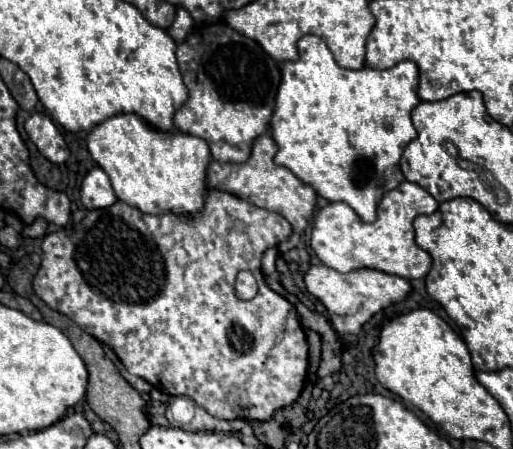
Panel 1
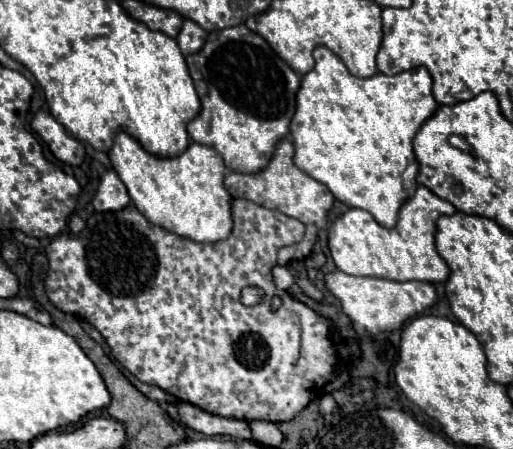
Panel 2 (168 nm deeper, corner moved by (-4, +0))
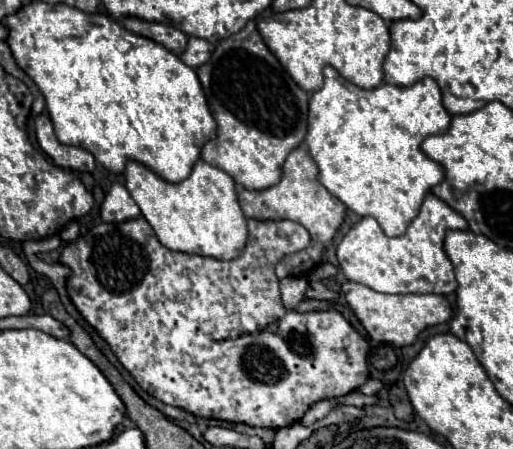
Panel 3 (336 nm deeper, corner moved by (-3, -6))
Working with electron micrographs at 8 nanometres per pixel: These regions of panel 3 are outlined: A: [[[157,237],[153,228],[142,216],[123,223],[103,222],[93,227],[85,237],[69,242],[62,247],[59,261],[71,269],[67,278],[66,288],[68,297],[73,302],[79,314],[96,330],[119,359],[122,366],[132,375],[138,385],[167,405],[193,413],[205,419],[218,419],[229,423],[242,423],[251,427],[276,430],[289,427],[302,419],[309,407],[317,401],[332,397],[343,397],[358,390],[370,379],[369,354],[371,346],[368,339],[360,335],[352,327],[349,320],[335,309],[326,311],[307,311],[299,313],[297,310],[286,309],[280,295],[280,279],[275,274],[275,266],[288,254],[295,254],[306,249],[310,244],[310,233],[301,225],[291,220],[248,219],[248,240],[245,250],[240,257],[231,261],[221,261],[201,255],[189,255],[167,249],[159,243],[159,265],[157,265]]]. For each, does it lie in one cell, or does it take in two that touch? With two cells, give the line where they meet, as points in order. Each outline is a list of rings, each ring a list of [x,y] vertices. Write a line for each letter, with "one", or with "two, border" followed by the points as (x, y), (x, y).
A: one

